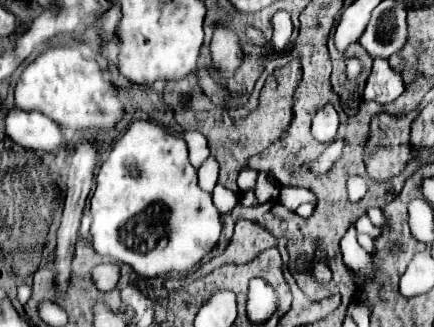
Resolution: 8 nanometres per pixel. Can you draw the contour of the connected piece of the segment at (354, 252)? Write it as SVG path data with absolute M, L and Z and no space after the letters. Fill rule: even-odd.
M349 227L347 233L341 239L341 255L343 255L343 261L355 273L361 273L361 275L367 275L367 277L373 277L377 273L377 267L375 267L375 261L373 261L371 253L367 253L357 243L357 231L355 231L355 227Z

